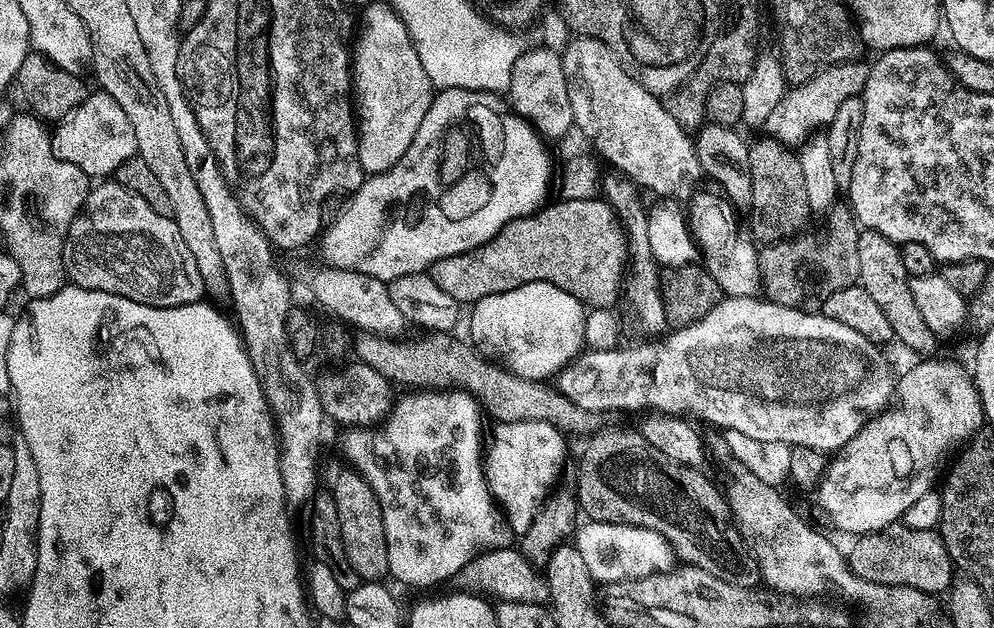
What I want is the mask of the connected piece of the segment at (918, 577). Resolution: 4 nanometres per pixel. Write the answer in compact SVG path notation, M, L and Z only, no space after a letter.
M902 522L888 524L883 530L874 530L851 541L852 549L847 549L848 569L858 578L871 584L888 584L892 588L913 588L925 594L932 592L947 593L954 583L954 565L946 550L944 540L936 530L910 530Z

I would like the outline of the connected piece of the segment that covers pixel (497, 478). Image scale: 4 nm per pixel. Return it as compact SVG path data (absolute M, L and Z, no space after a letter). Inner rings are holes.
M519 420L497 423L492 432L492 441L487 441L482 456L484 478L493 500L503 513L513 533L523 534L530 530L530 522L540 513L544 500L553 489L556 475L564 460L565 433L550 422Z

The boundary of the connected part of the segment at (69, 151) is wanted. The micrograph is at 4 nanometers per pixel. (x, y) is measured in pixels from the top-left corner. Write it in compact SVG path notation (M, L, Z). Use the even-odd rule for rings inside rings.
M102 90L93 91L51 129L52 149L62 162L76 164L78 170L85 172L89 178L108 178L130 157L136 155L134 126L126 118L126 110ZM56 128L56 129L55 129ZM100 176L100 177L96 177Z

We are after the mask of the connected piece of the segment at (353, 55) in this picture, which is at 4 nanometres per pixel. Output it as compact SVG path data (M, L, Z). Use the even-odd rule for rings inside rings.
M391 3L368 4L360 16L360 33L356 36L356 45L350 48L350 67L352 69L352 87L354 89L354 108L358 113L358 158L365 173L385 172L395 166L406 154L422 118L432 105L434 89L426 70L422 68L422 58L408 33L408 27Z

